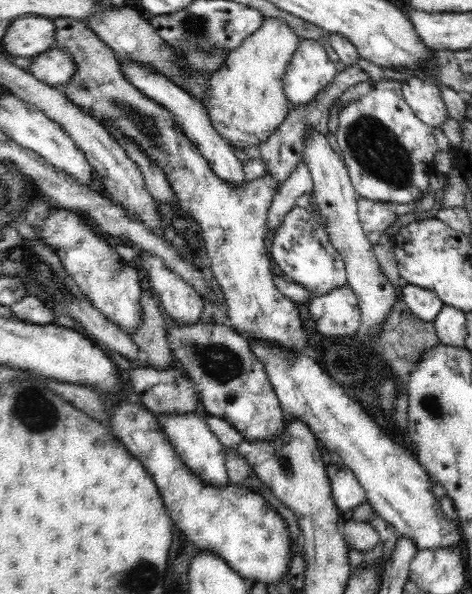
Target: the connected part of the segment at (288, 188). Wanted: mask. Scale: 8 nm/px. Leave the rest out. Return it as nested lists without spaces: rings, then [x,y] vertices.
[[[303,160],[297,163],[288,179],[275,191],[267,209],[267,235],[272,236],[280,226],[284,214],[294,205],[294,200],[304,193],[310,193],[313,181]]]

